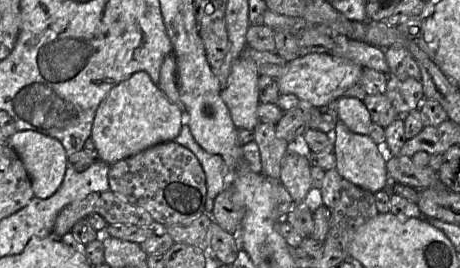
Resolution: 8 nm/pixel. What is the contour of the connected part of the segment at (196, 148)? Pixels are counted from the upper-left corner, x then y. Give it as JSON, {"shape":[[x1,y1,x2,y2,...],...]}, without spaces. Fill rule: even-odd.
{"shape":[[183,125,174,142,189,149,200,162,206,176,205,214,211,216,215,198,231,186,235,172,226,165,220,155,206,152,195,141,187,125]]}

